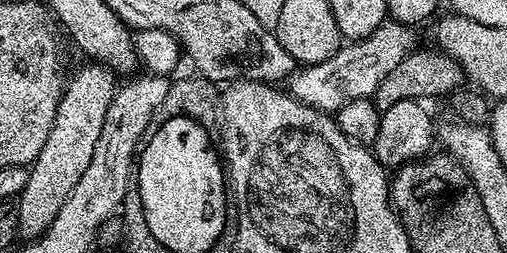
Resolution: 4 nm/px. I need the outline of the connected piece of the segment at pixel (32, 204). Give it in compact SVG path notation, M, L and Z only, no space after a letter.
M89 62L86 65L86 68L79 69L70 82L68 79L64 85L51 134L47 142L43 142L43 150L39 150L39 154L33 159L27 186L23 186L16 201L22 237L42 236L51 226L51 222L55 222L55 214L59 214L71 190L75 190L75 182L83 178L83 170L87 170L91 154L95 154L99 134L103 134L103 122L118 90L119 80L101 64Z

